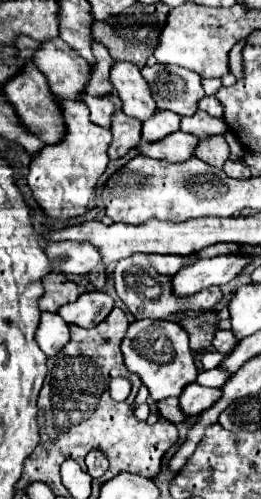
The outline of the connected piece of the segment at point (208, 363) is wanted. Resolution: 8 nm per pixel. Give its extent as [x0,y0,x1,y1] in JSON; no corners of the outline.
[201,352,228,371]

